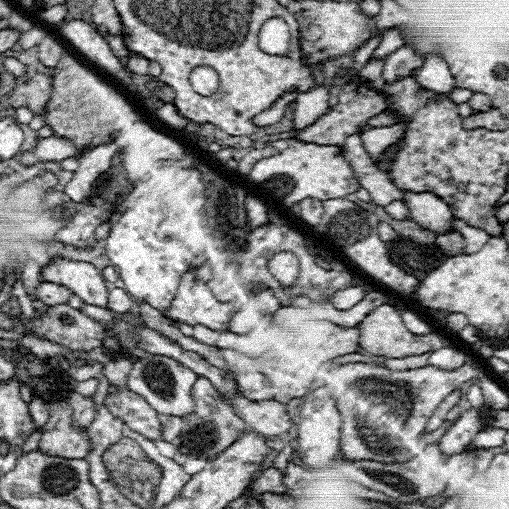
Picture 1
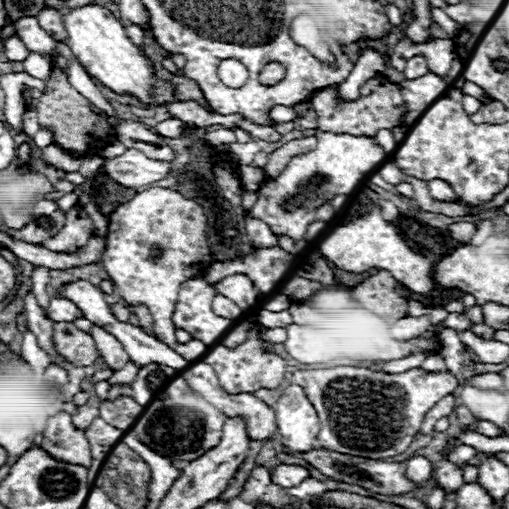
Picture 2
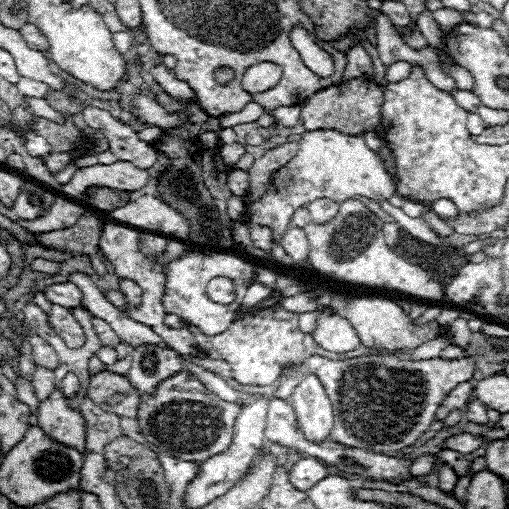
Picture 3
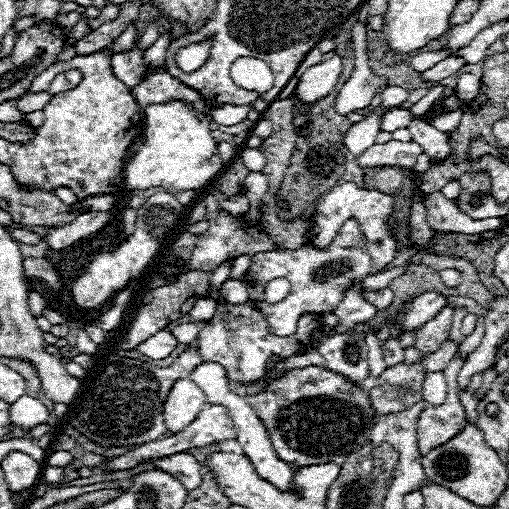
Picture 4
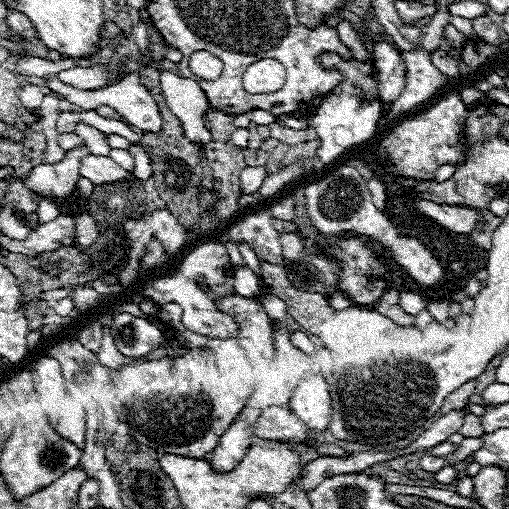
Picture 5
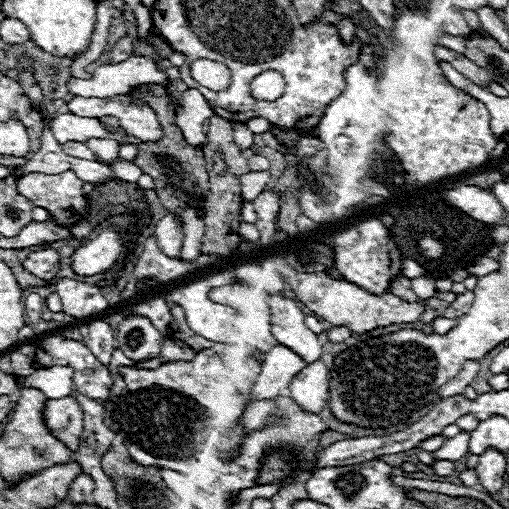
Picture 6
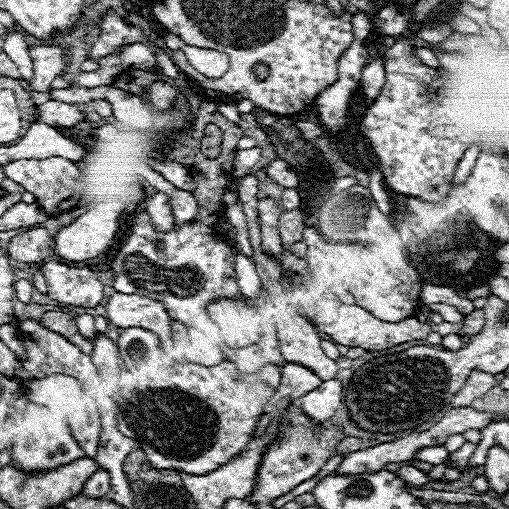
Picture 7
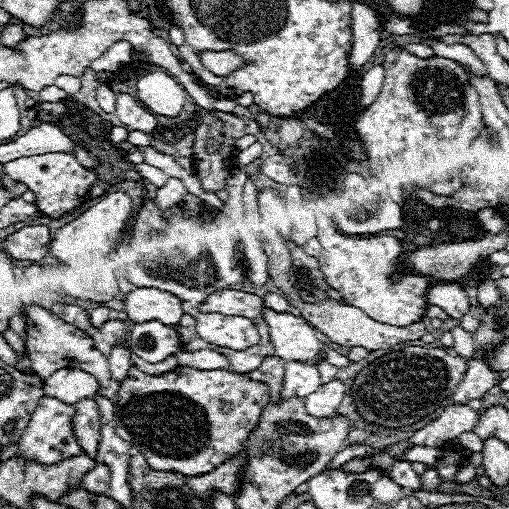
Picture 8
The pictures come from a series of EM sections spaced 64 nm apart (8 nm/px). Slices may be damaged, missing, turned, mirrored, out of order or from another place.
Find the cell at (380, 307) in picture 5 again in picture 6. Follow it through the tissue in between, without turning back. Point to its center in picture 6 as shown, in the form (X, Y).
(401, 287)

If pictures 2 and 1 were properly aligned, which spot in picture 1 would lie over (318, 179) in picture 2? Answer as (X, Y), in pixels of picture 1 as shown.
(283, 183)

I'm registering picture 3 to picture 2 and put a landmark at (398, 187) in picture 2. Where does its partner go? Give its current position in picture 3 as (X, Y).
(402, 211)

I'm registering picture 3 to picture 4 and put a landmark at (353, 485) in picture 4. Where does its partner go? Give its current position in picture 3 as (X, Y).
(152, 481)

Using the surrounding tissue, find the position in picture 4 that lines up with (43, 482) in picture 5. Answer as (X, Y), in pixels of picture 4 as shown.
(461, 486)

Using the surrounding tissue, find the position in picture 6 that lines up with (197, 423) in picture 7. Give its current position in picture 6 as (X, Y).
(182, 420)

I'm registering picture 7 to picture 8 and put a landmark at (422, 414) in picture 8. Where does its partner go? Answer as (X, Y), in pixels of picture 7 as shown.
(424, 412)

